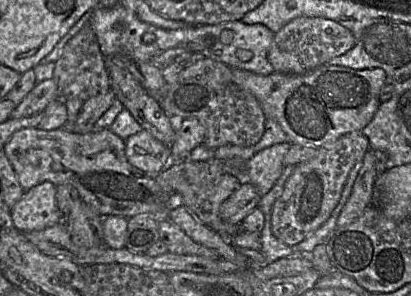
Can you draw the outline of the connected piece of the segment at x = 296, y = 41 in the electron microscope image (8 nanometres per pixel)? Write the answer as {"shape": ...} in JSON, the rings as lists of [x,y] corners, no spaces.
{"shape":[[[302,16],[291,20],[274,34],[267,58],[275,72],[303,74],[345,54],[354,44],[352,33],[336,21]]]}

